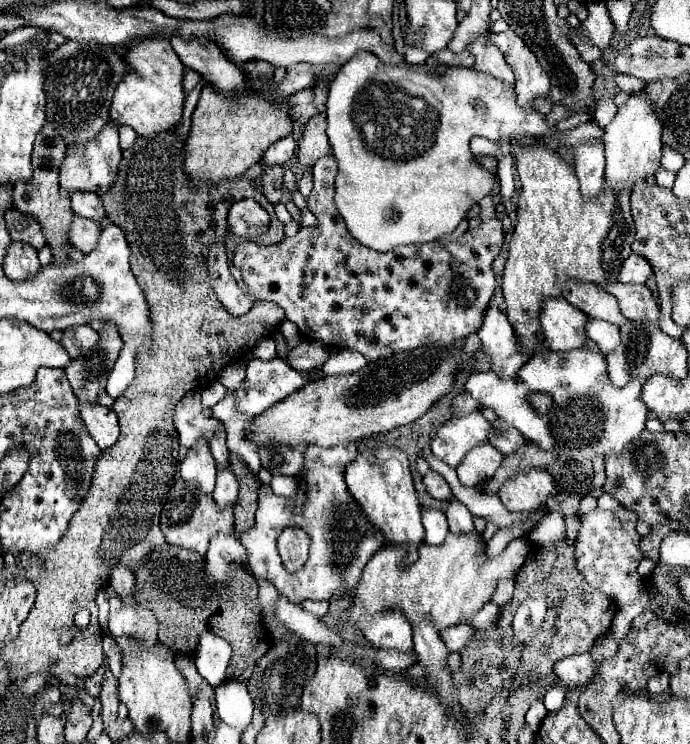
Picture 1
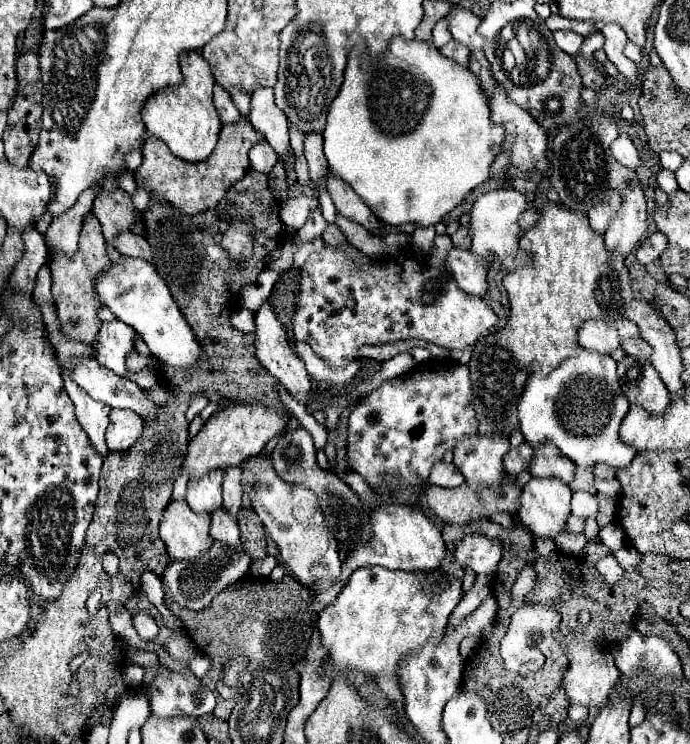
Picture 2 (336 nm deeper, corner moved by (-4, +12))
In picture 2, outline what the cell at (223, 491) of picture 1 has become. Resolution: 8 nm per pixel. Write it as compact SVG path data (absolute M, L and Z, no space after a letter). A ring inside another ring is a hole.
M216 508L216 512L212 512L210 536L214 540L224 542L226 546L238 546L240 544L238 522L232 518L232 514L226 508Z

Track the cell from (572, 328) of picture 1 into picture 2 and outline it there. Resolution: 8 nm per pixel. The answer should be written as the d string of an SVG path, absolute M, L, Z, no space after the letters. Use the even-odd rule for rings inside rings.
M586 320L582 328L578 330L578 344L582 348L610 354L612 350L620 348L620 342L626 338L636 336L640 330L630 320L614 320L614 322L602 322L602 320Z

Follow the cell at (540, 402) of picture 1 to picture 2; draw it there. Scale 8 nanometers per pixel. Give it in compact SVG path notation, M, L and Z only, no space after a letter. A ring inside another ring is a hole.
M452 248L446 258L448 270L454 274L460 288L468 294L484 298L488 294L488 266L486 260L480 256L472 256L470 250Z

